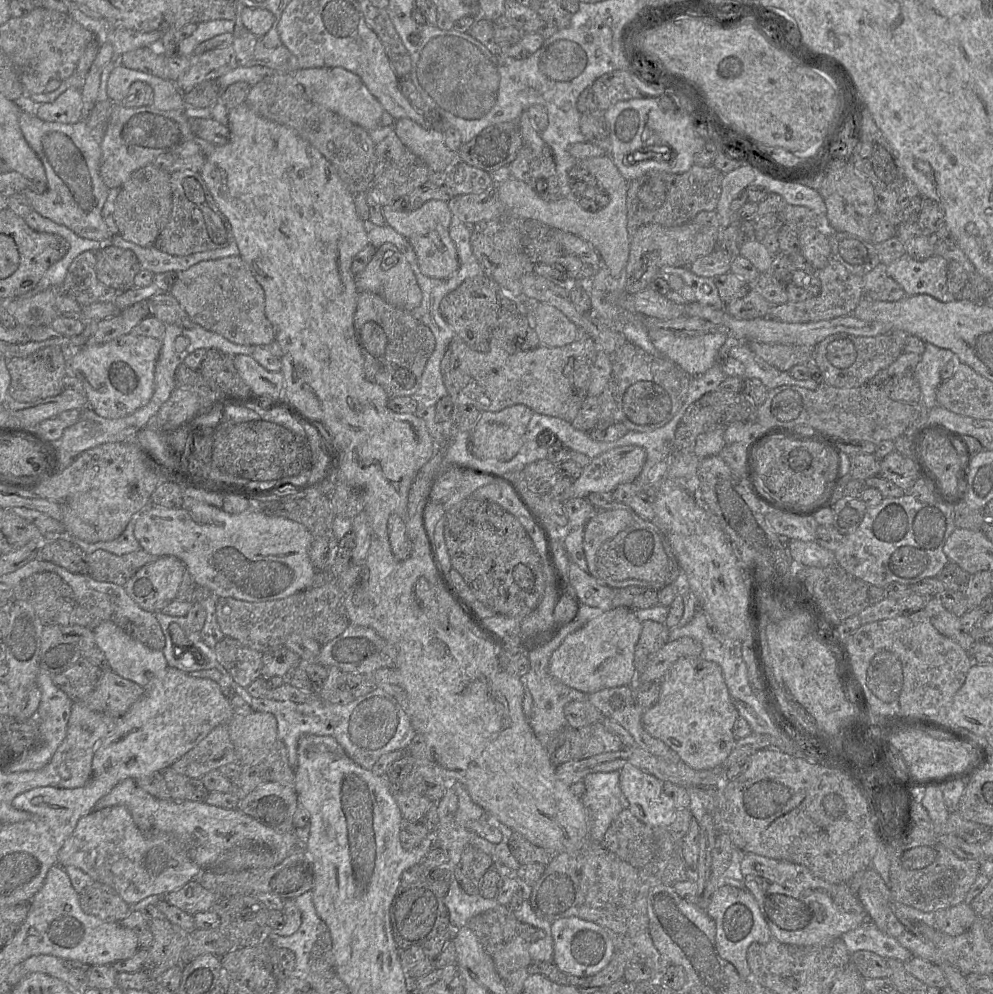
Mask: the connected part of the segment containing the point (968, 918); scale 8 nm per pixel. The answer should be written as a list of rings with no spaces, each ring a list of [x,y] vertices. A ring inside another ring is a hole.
[[[960,903],[934,911],[934,928],[941,933],[958,936],[967,931],[977,918],[971,906]]]

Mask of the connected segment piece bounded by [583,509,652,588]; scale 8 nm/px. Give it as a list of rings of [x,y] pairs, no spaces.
[[[595,509],[595,513],[583,527],[583,548],[588,572],[599,582],[611,588],[626,588],[628,586],[652,587],[648,583],[637,579],[616,581],[608,577],[602,577],[596,566],[596,553],[600,546],[633,523],[633,521],[634,519],[625,509]]]

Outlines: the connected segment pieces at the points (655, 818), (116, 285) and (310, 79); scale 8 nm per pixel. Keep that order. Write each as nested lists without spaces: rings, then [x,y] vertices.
[[[627,764],[620,770],[620,788],[637,819],[651,828],[668,828],[675,820],[673,800],[665,793],[663,782]]]
[[[111,243],[94,251],[97,279],[104,285],[123,293],[134,287],[134,277],[142,269],[135,253]]]
[[[324,67],[299,69],[293,75],[312,102],[338,113],[367,131],[381,127],[379,124],[384,109],[354,73],[342,67]]]

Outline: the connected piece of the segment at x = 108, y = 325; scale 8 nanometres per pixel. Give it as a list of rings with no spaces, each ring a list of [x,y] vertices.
[[[146,300],[137,302],[122,310],[118,315],[97,322],[97,330],[87,339],[84,346],[103,344],[129,334],[148,316],[150,312]]]

